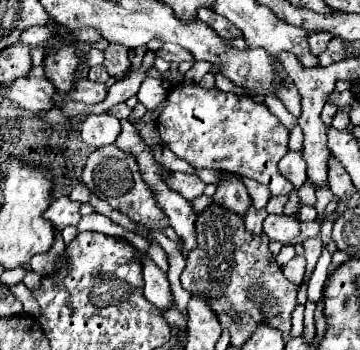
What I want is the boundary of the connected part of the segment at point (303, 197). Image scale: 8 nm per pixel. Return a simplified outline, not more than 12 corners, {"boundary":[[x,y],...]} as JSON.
{"boundary":[[304,182],[298,190],[300,206],[316,204],[314,186]]}

